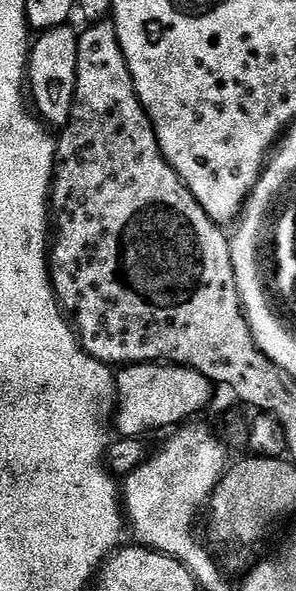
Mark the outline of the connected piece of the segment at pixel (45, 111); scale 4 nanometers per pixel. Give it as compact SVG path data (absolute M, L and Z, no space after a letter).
M67 24L39 33L28 51L28 98L37 117L50 128L61 128L68 124L74 103L78 79L76 52L79 31L72 27L73 25Z

